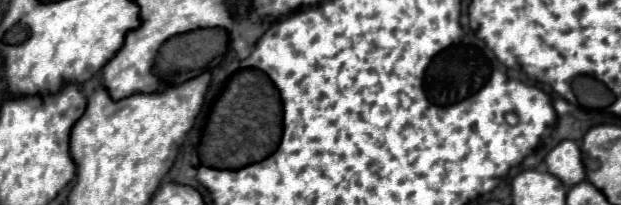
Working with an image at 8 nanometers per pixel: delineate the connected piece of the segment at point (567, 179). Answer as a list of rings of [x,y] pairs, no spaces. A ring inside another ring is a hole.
[[[563,140],[545,158],[547,170],[555,174],[565,186],[575,186],[585,180],[585,170],[581,162],[581,150],[577,142]]]

